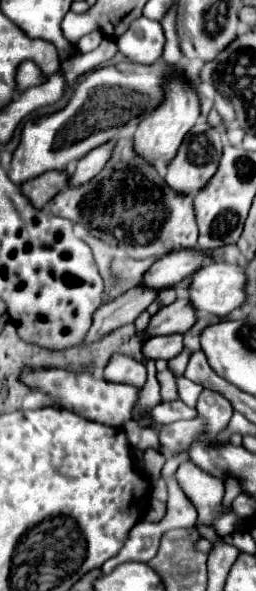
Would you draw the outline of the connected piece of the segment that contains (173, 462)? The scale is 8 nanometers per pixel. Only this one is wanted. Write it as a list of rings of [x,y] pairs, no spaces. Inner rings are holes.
[[[189,450],[181,452],[181,456],[169,456],[169,458],[167,458],[167,462],[165,462],[165,466],[163,466],[163,470],[161,470],[161,474],[163,474],[163,476],[175,474],[175,470],[179,468],[179,464],[181,464],[181,462],[185,462],[185,460],[189,460]]]

